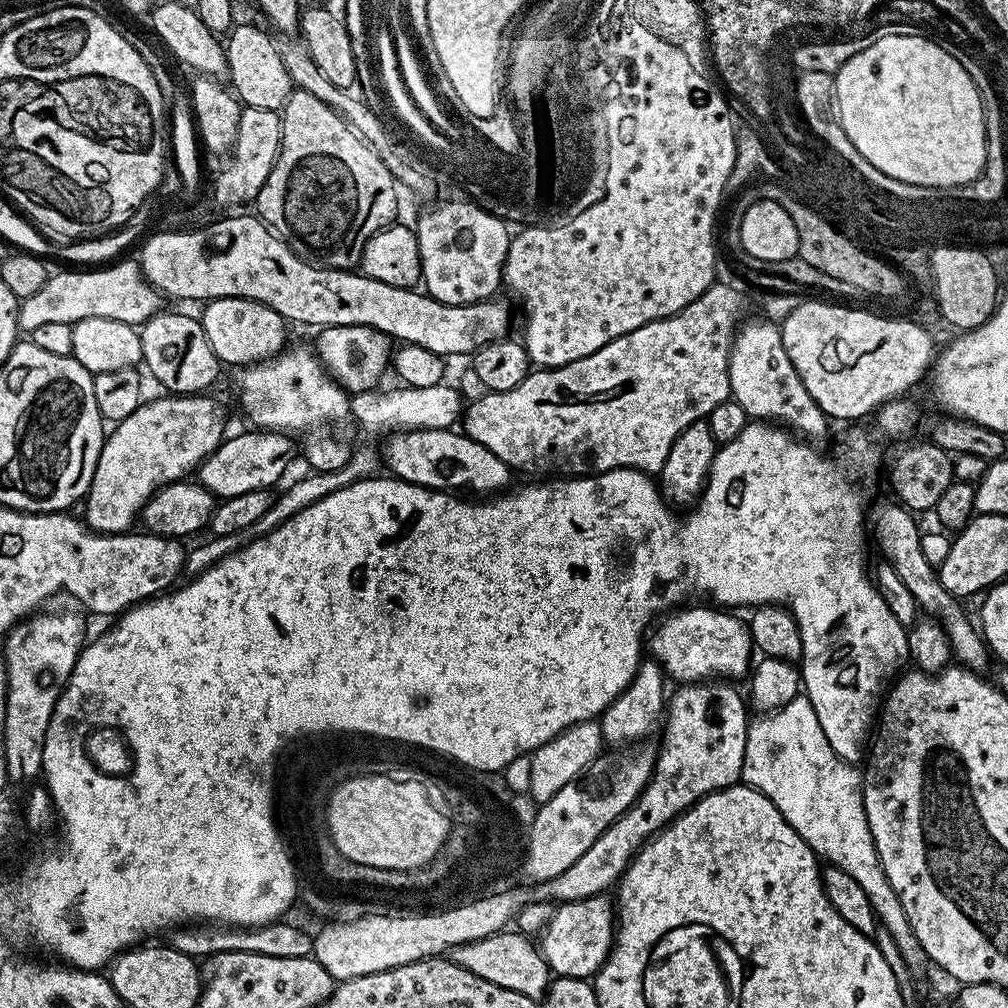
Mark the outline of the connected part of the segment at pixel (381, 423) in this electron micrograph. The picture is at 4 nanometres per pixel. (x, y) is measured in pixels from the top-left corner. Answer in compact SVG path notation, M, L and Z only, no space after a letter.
M441 382L434 386L409 388L396 386L393 392L357 392L351 397L350 412L360 419L362 427L370 430L374 435L383 437L410 428L452 428L461 419L462 403L460 396L448 385Z

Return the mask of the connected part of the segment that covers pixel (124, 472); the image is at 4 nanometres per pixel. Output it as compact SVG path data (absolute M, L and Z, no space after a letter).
M160 394L157 400L151 400L151 398L145 399L139 406L138 410L134 410L134 414L130 414L130 418L119 421L115 425L116 428L107 433L104 445L100 451L100 457L98 458L98 466L94 470L94 478L92 479L92 487L88 489L88 495L86 497L86 505L88 504L88 516L86 515L86 523L89 528L95 530L95 532L126 532L133 527L132 524L137 523L138 517L143 513L144 506L147 504L148 499L159 490L159 488L165 488L167 484L174 484L185 479L184 476L187 472L195 473L199 469L200 464L208 457L210 453L216 449L220 443L225 439L226 431L224 432L224 412L220 409L220 404L216 400L211 400L211 395L208 394Z

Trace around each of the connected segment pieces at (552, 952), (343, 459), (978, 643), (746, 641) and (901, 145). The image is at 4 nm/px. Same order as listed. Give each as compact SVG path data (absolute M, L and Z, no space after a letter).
M607 895L591 896L585 900L570 900L561 903L555 909L550 922L543 928L538 947L544 961L556 976L588 980L595 977L608 961L617 927L618 912Z
M296 344L285 347L278 356L265 360L262 364L249 364L236 380L240 391L240 408L248 415L249 425L260 430L271 430L292 434L304 432L304 456L313 473L336 472L351 458L354 451L344 440L332 436L324 420L340 420L346 416L346 408L340 404L324 404L321 408L300 408L296 412L296 400L340 400L346 393L328 375L317 353L311 347Z
M891 502L892 504L880 504L870 512L870 530L876 534L876 544L880 547L883 559L894 571L898 578L914 594L917 609L927 614L931 619L940 623L944 628L946 638L952 647L952 654L957 665L970 669L972 672L987 673L988 658L990 660L990 649L984 643L983 635L978 631L977 625L964 613L964 608L957 597L950 595L946 586L942 586L940 573L930 562L926 562L922 555L922 531L921 525L916 525L917 517L909 512L903 504Z
M681 607L665 615L659 621L661 624L655 625L656 633L654 628L650 636L650 648L652 644L653 652L651 655L663 668L665 677L669 681L677 680L675 683L680 686L698 684L709 678L727 678L736 682L739 676L747 677L753 663L752 652L754 653L752 635L747 623L731 616L728 613L731 611L728 610L688 607Z
M890 36L879 38L872 46L867 46L861 53L854 54L849 61L836 71L834 75L836 91L834 112L838 117L842 130L847 134L850 142L857 148L862 158L877 167L884 175L888 175L898 182L912 183L914 186L930 186L932 188L949 188L950 186L968 186L984 171L984 163L988 157L986 150L986 130L984 129L984 103L980 97L978 86L974 78L964 68L964 61L948 52L934 40L927 40L921 36Z

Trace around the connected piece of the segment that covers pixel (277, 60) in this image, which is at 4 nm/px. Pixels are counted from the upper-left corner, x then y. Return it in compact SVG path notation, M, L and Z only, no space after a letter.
M237 23L226 36L227 79L232 80L231 91L238 97L241 105L280 112L292 95L294 85L280 57L277 41L272 41L262 29L255 28L252 24L239 24Z

